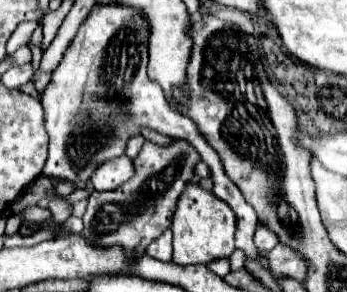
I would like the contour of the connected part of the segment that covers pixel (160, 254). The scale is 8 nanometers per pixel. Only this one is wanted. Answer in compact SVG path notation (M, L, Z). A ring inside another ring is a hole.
M171 230L163 232L157 240L153 240L149 246L147 246L147 256L155 258L155 260L163 260L163 262L169 262L171 260L171 254L173 254L173 248L171 248Z

